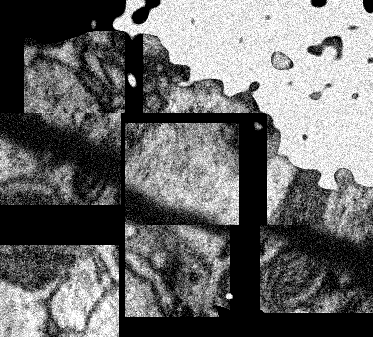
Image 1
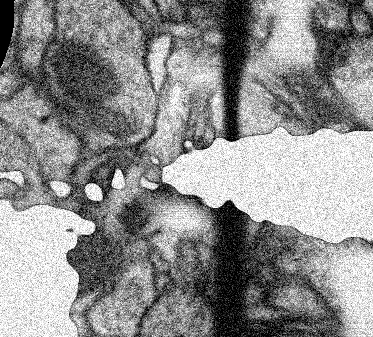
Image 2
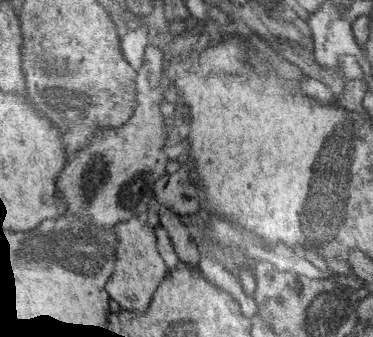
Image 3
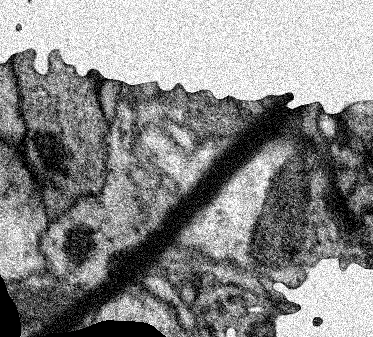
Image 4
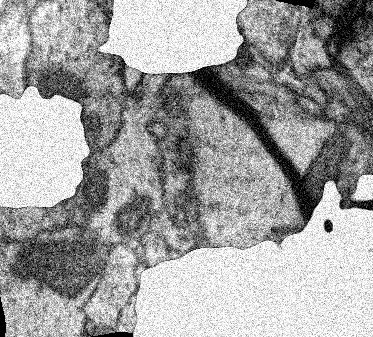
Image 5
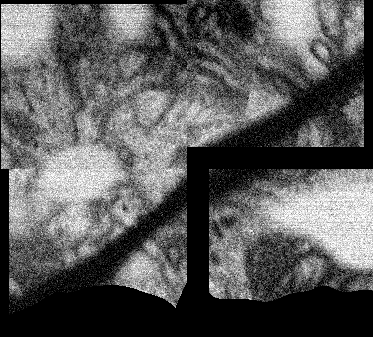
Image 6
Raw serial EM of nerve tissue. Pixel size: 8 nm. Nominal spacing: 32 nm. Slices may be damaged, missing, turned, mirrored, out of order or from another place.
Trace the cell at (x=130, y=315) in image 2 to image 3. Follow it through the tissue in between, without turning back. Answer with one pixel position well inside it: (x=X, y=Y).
(x=139, y=269)

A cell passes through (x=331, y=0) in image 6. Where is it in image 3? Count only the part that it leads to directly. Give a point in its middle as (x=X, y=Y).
(x=361, y=26)

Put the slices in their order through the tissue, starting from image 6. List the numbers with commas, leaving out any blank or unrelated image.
6, 4, 3, 5, 1, 2

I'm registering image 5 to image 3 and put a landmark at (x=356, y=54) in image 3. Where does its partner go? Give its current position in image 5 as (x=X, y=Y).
(x=333, y=71)

